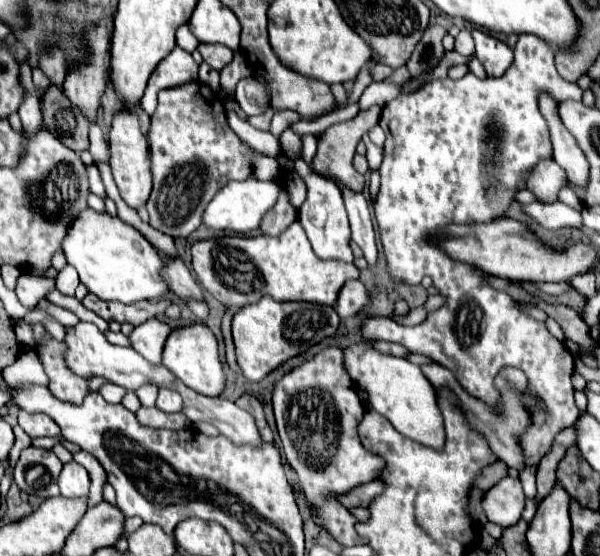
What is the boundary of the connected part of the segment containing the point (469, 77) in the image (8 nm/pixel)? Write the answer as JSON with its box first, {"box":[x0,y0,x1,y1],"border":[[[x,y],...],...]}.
{"box":[361,34,584,498],"border":[[[521,34],[515,46],[513,64],[507,68],[503,76],[477,78],[469,70],[463,78],[455,82],[451,78],[427,80],[415,92],[399,94],[383,108],[379,124],[385,130],[387,140],[381,164],[381,188],[373,208],[389,264],[389,274],[391,278],[407,284],[419,284],[425,276],[429,276],[437,292],[445,298],[445,304],[439,310],[427,314],[427,318],[413,328],[403,328],[387,317],[368,317],[363,320],[361,326],[361,332],[369,340],[397,342],[405,348],[411,348],[411,352],[425,354],[433,358],[437,364],[453,370],[463,388],[471,396],[477,396],[487,404],[495,404],[497,400],[497,390],[493,388],[493,376],[505,364],[517,366],[527,374],[529,384],[541,396],[547,408],[547,412],[535,410],[531,414],[533,428],[529,428],[521,438],[529,466],[527,470],[521,470],[521,484],[527,498],[535,498],[537,492],[535,470],[539,460],[549,452],[555,434],[561,428],[571,426],[579,414],[573,402],[573,386],[571,386],[571,374],[575,372],[575,356],[565,348],[563,342],[559,342],[547,330],[545,322],[535,320],[531,314],[525,312],[525,308],[533,304],[517,300],[511,294],[489,286],[485,282],[487,274],[479,266],[453,260],[439,248],[437,238],[439,232],[451,224],[485,224],[501,218],[515,202],[515,194],[527,188],[525,182],[527,176],[533,172],[533,168],[541,160],[551,158],[553,150],[549,142],[549,130],[545,126],[545,118],[541,118],[541,112],[537,110],[537,94],[541,90],[547,90],[559,102],[563,102],[569,98],[581,101],[584,92],[576,83],[567,82],[557,74],[553,56],[555,50],[547,42],[541,42],[541,38],[533,38],[533,34]]]}

